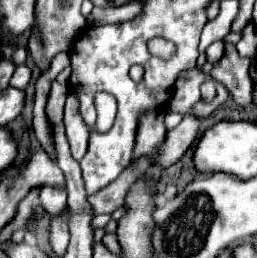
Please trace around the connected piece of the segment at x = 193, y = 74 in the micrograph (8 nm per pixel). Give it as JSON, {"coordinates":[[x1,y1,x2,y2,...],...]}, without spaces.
{"coordinates":[[197,67,187,69,183,73,179,73,179,77,175,79,173,91,171,91,171,99,169,99,169,111,177,111,181,115,187,115,191,111,191,107,201,99,201,83,209,81,211,75,199,71]]}

